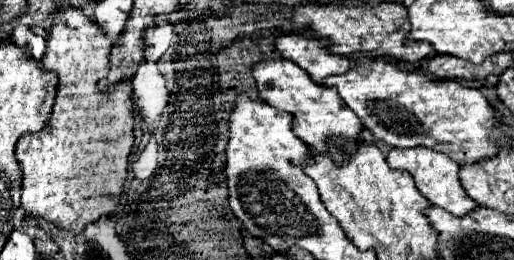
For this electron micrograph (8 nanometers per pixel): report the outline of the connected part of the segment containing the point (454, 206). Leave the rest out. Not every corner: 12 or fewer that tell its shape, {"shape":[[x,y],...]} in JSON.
{"shape":[[390,149],[386,161],[414,177],[432,205],[458,217],[476,207],[444,153]]}

